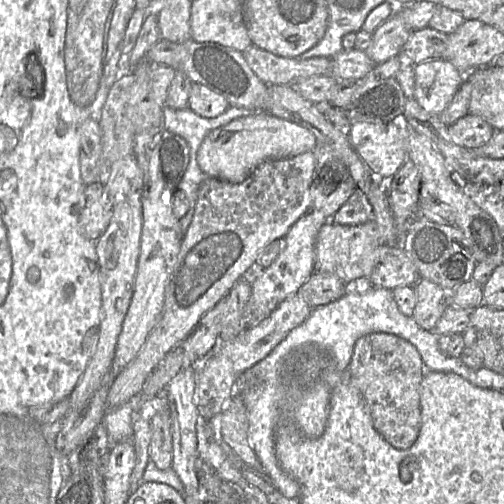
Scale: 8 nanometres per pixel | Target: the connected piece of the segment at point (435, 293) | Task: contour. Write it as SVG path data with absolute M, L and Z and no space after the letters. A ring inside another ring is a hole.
M421 278L415 285L417 303L413 319L425 330L435 330L436 324L450 305L450 293L438 284Z

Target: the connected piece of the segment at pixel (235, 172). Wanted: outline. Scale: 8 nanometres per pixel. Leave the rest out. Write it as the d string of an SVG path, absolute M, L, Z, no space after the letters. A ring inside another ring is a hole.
M256 112L210 132L199 147L197 163L208 178L241 183L262 163L314 151L316 145L316 137L305 127L266 112Z

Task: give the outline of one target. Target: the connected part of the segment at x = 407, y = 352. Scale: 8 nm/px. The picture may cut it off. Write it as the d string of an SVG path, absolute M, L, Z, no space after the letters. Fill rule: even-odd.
M371 333L360 337L354 345L348 379L365 398L377 432L399 450L409 449L418 438L420 385L426 371L417 348L399 336Z

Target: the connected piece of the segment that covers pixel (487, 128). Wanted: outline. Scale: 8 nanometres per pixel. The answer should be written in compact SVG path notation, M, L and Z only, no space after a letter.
M468 114L451 125L449 133L457 145L471 150L485 145L496 130L480 116Z

